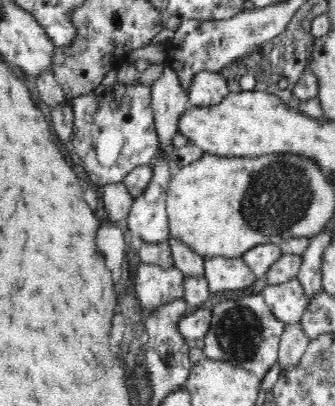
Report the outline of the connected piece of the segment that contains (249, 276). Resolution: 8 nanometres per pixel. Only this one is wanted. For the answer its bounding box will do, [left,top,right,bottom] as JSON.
[204,257,257,294]

